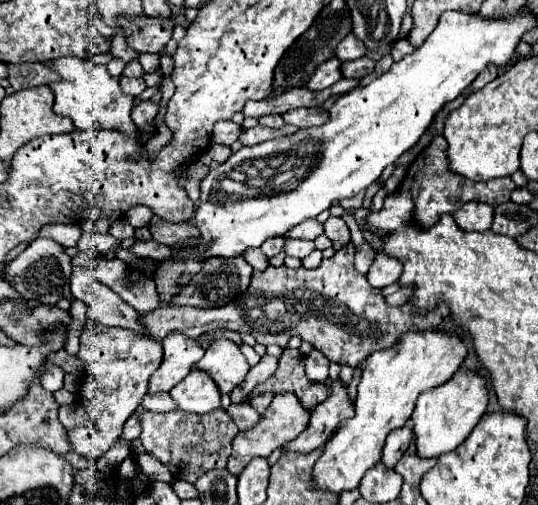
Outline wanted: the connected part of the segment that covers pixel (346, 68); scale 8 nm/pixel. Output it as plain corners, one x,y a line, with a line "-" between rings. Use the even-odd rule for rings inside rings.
363,56
363,58
357,58
357,60
353,60
353,62
343,62
343,64
341,64
341,74
343,74
345,78
357,78
357,80
361,80
361,78
365,78
367,74
371,74
373,68
375,68
375,60

